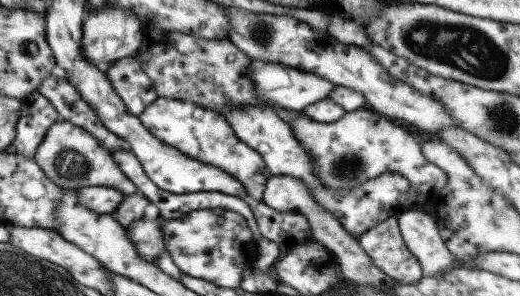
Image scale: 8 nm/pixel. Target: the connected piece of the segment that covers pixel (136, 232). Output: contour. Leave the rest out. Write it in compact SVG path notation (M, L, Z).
M159 215L154 219L140 217L131 222L125 229L129 241L133 242L137 253L148 263L154 263L156 257L165 249L163 247L163 234L161 222L164 218Z

